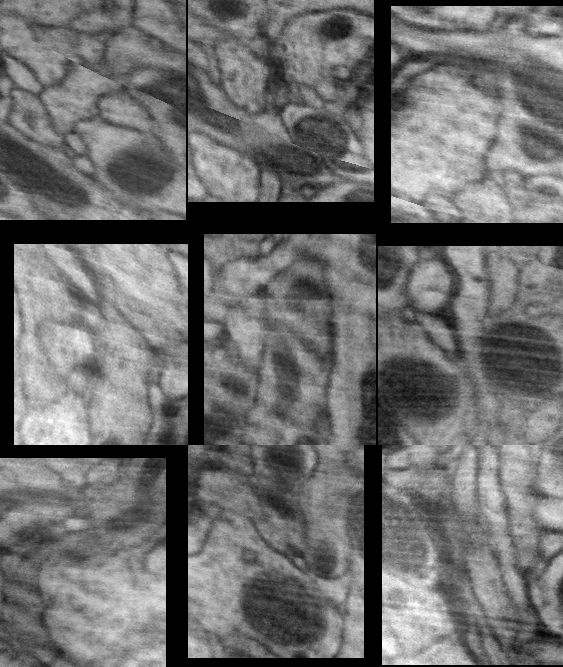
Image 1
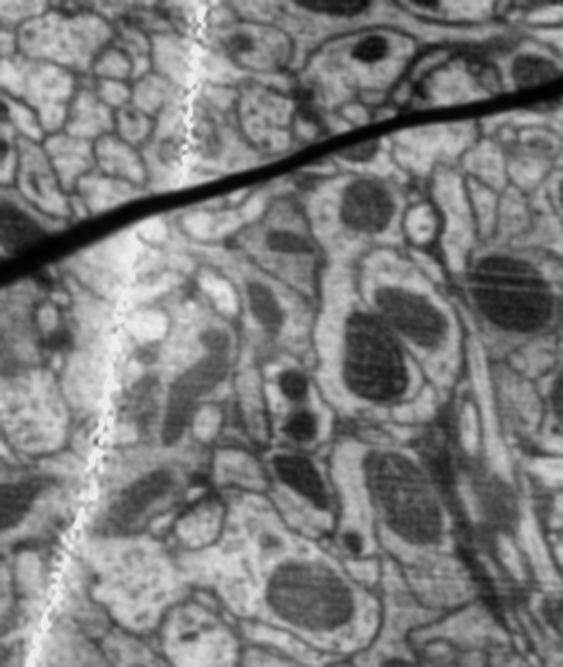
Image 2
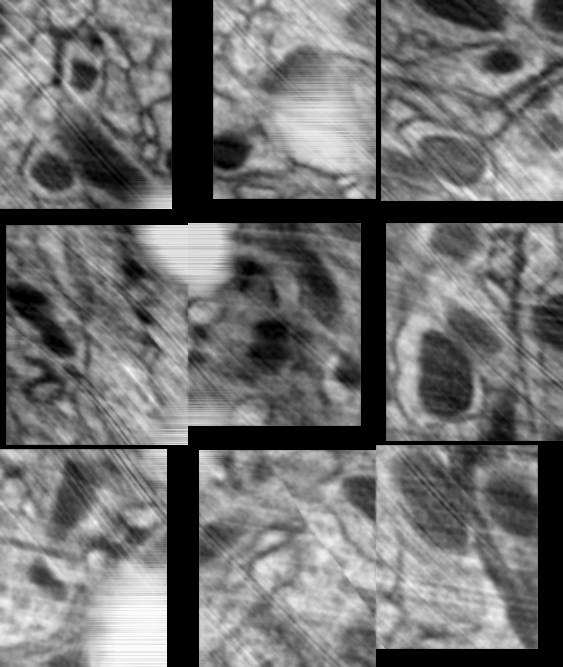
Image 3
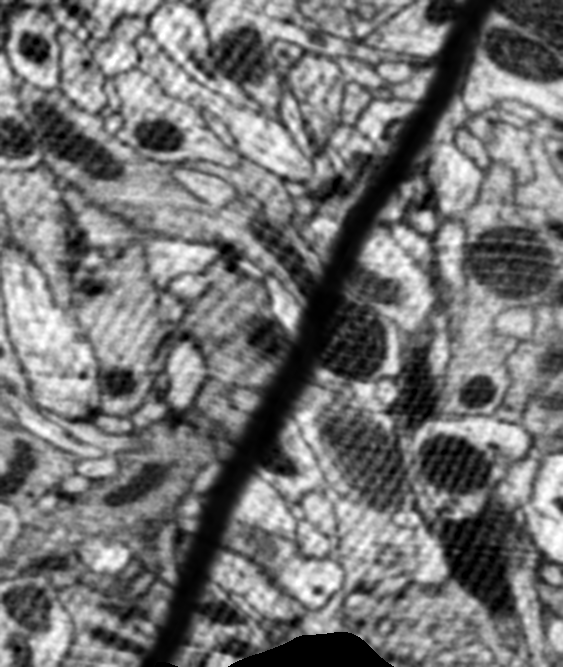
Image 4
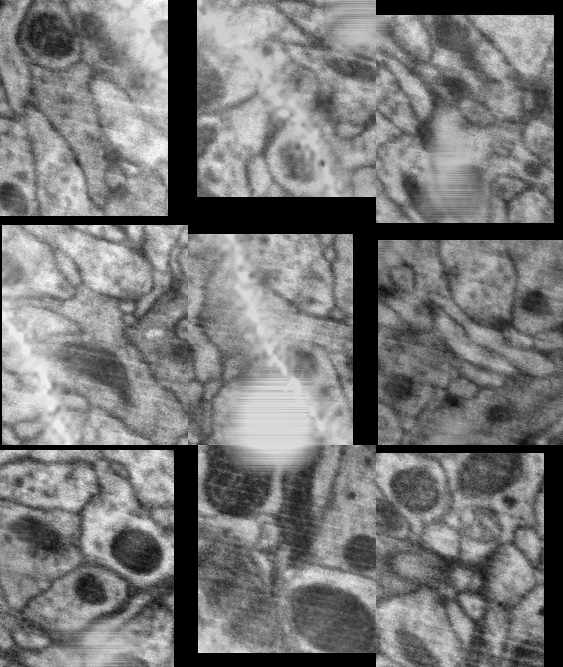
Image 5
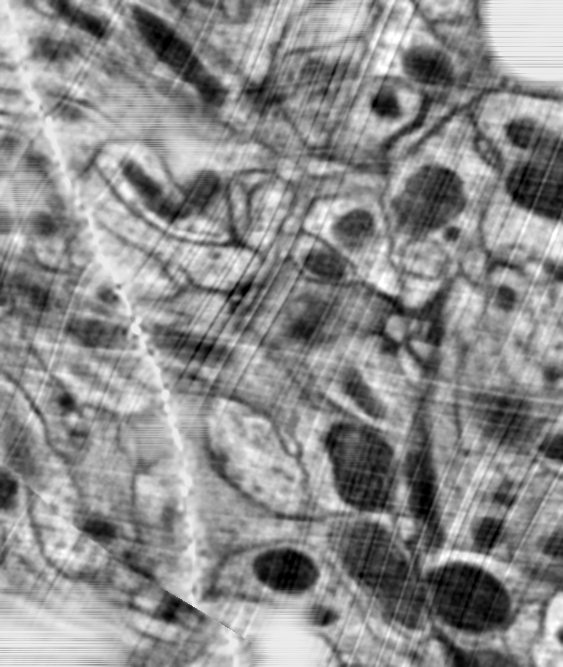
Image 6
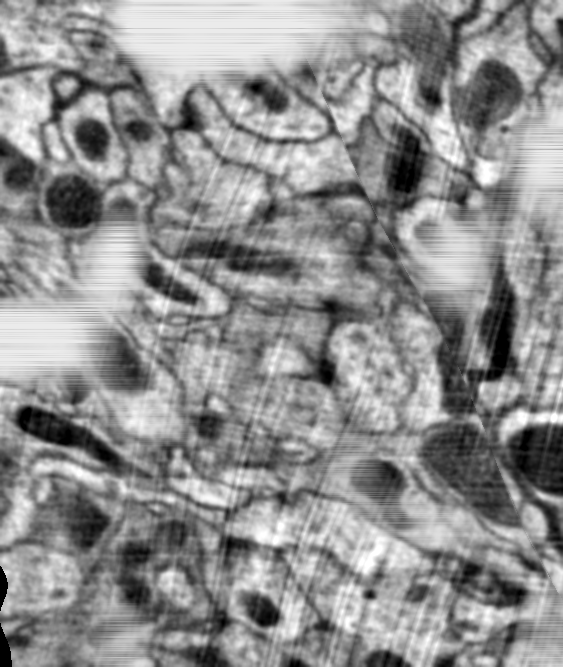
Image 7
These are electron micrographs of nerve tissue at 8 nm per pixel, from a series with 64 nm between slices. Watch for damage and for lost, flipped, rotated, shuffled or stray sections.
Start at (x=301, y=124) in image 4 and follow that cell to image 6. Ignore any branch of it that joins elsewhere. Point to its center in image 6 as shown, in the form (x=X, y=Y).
(x=240, y=198)

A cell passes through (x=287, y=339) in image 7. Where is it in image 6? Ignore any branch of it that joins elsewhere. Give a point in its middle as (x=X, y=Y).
(x=155, y=488)

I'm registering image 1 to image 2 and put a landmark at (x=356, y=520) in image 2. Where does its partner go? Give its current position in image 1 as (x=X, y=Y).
(x=329, y=545)

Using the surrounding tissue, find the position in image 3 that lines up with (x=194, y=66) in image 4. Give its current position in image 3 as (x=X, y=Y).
(x=260, y=86)

